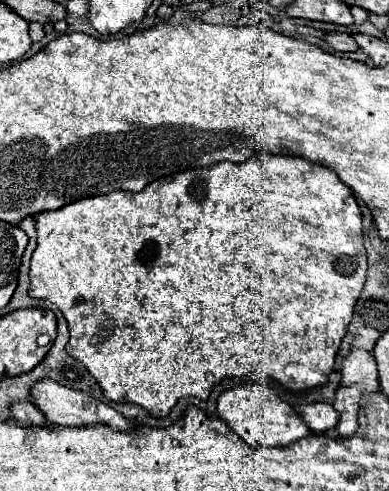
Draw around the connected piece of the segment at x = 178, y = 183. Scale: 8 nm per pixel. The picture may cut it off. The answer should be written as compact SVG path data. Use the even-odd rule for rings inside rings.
M255 155L245 163L221 161L207 169L191 169L177 173L173 179L153 181L139 193L115 191L79 199L67 207L39 213L35 229L37 249L31 257L29 295L33 299L51 301L65 315L71 333L67 353L87 367L101 385L103 395L115 403L135 403L149 411L151 417L167 417L183 397L207 401L213 385L225 377L245 377L253 373L257 377L275 379L289 391L309 391L325 385L365 285L367 253L361 237L361 211L353 191L339 181L335 171L301 157Z

